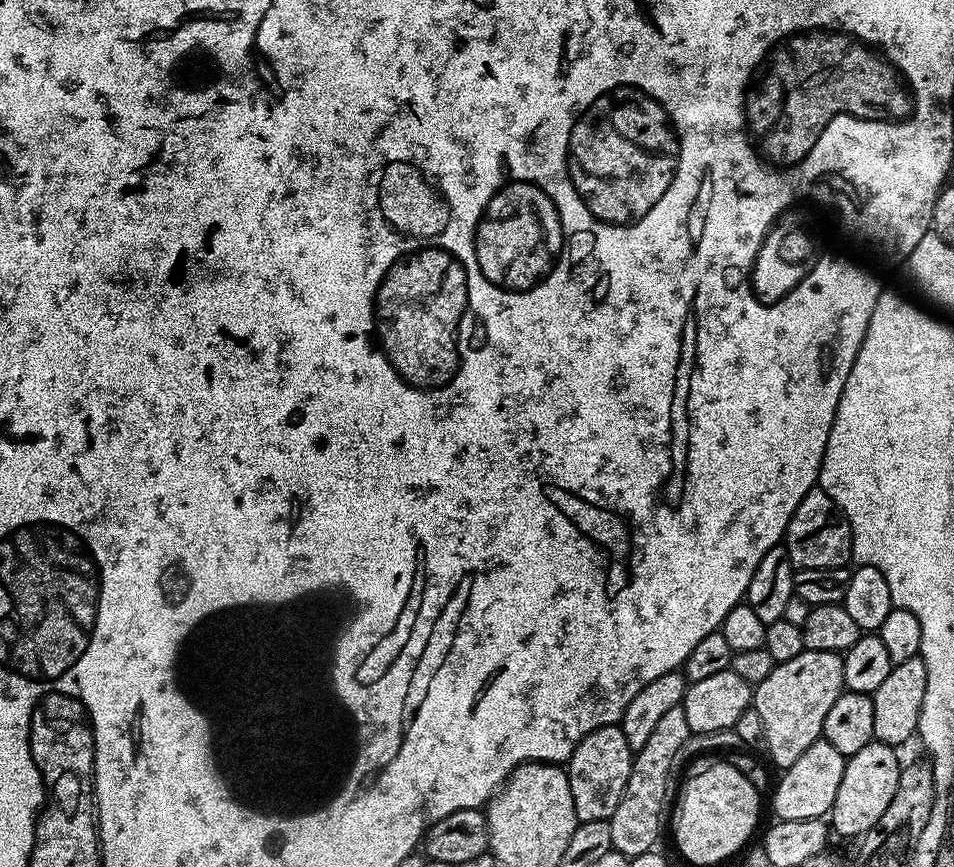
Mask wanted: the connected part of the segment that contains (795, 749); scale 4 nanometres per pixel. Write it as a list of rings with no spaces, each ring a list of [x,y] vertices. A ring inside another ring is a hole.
[[[809,652],[798,654],[798,658],[790,658],[790,662],[777,664],[762,678],[762,682],[754,688],[754,707],[764,727],[763,747],[768,748],[768,756],[780,770],[794,766],[798,758],[815,740],[821,739],[826,722],[826,714],[830,714],[830,706],[838,702],[844,687],[844,657],[839,652]]]

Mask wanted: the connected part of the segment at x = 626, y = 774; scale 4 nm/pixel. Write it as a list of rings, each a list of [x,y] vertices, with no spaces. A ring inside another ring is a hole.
[[[607,724],[582,738],[574,754],[566,761],[566,771],[570,782],[570,794],[574,798],[574,814],[579,822],[611,821],[618,802],[626,790],[630,778],[634,753],[626,742],[619,724]]]

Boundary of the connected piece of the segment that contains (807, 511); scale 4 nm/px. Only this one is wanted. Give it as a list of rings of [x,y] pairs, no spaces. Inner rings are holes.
[[[819,486],[811,488],[802,498],[802,502],[798,502],[798,510],[794,510],[784,532],[782,546],[790,554],[793,569],[796,570],[847,568],[853,563],[850,522]]]

